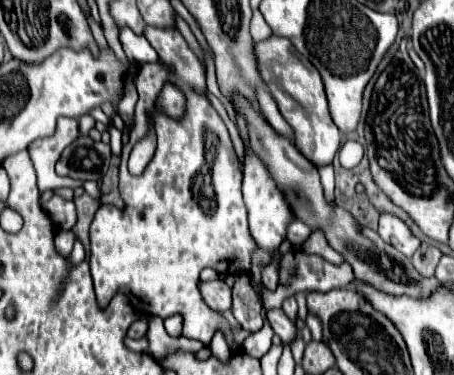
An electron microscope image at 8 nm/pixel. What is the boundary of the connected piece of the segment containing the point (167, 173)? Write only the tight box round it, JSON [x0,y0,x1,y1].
[89,25,259,351]

